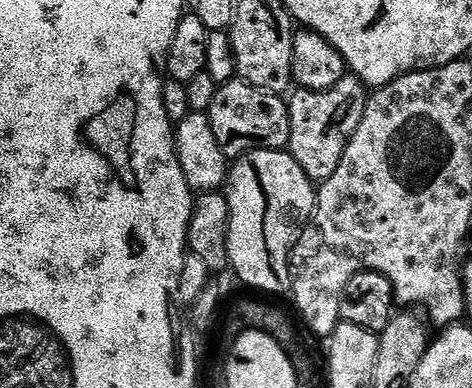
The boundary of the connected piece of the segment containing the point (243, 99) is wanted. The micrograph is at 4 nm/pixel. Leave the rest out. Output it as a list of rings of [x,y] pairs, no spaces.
[[[234,80],[220,83],[207,112],[215,140],[226,158],[236,160],[253,150],[285,150],[291,136],[289,103],[282,95],[255,88],[249,82]]]

